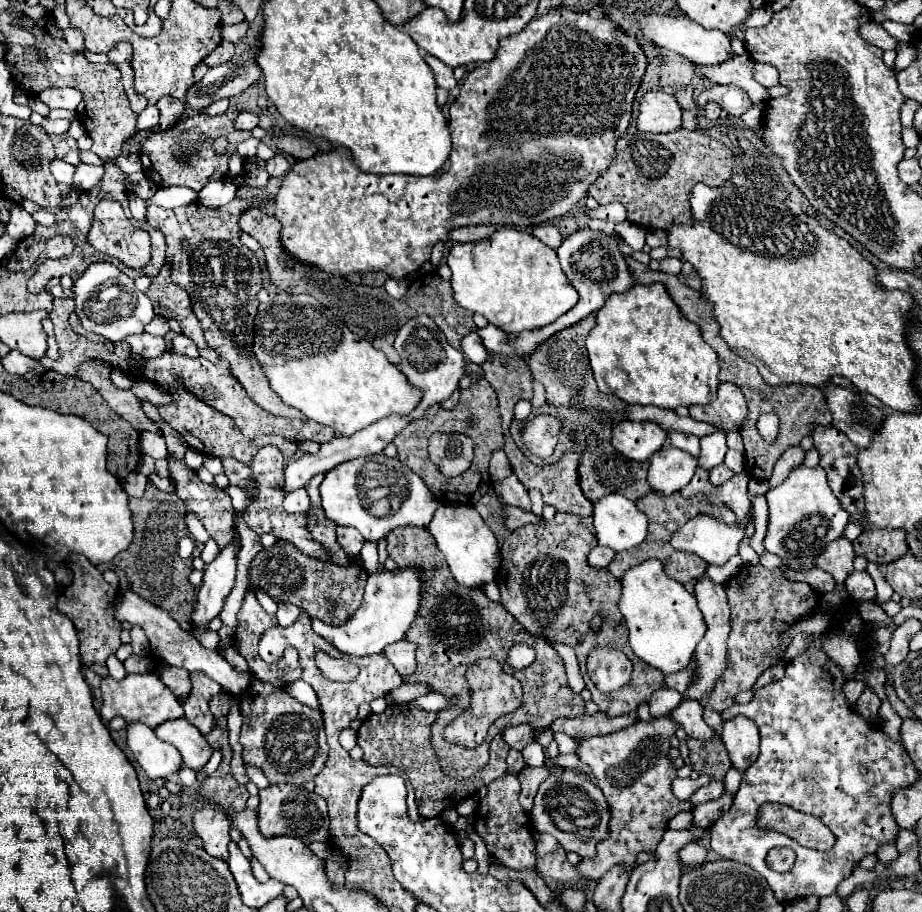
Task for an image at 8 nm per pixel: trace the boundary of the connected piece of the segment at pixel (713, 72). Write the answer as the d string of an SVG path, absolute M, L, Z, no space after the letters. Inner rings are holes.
M748 54L744 56L734 56L726 62L720 62L716 66L706 66L706 64L694 64L698 68L698 72L712 80L714 84L734 84L740 86L754 104L764 104L770 96L766 92L764 86L760 86L754 78L752 78L752 58Z

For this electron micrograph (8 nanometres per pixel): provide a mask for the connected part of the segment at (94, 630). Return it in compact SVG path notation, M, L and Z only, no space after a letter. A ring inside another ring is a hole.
M72 554L68 558L68 566L74 572L74 580L72 584L64 590L64 600L58 600L58 610L62 614L66 614L78 632L78 640L80 640L80 662L84 668L100 674L102 678L108 676L108 668L106 668L106 658L110 654L114 654L118 650L120 642L120 622L116 620L116 608L114 608L114 600L118 594L118 586L108 584L102 574L98 572L98 568L94 564L88 562L88 558L84 558L82 554Z

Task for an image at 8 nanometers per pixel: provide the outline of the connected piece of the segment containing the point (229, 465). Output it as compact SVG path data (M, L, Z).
M276 446L262 448L254 456L254 460L250 464L240 464L236 460L222 460L222 464L224 464L224 470L226 470L226 476L228 476L230 484L244 486L244 482L248 482L248 478L256 478L260 482L260 494L258 494L256 502L252 502L252 506L248 506L248 514L244 514L244 522L254 532L258 532L258 534L270 532L270 534L274 534L280 540L292 542L298 550L302 550L304 554L308 554L312 558L320 558L320 560L332 558L332 554L310 536L310 532L306 528L308 526L308 518L306 516L302 516L302 514L286 514L284 512L284 508L282 508L284 492L280 490L280 482L284 478L284 458L280 454L280 450L276 450Z

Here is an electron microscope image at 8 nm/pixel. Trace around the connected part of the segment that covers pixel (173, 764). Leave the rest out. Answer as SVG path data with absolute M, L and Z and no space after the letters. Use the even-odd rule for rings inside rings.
M130 722L126 726L126 736L128 748L132 750L138 764L150 778L168 778L182 766L178 750L162 742L146 724Z

